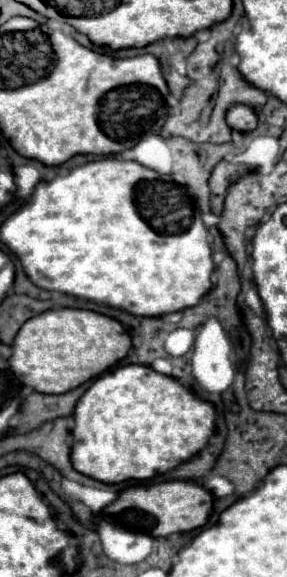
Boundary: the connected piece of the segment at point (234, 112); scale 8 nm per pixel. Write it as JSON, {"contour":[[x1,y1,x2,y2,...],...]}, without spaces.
{"contour":[[232,105,226,113,226,123,236,131,246,133,246,131,256,129,258,117,256,117,254,109,248,107,248,105]]}

